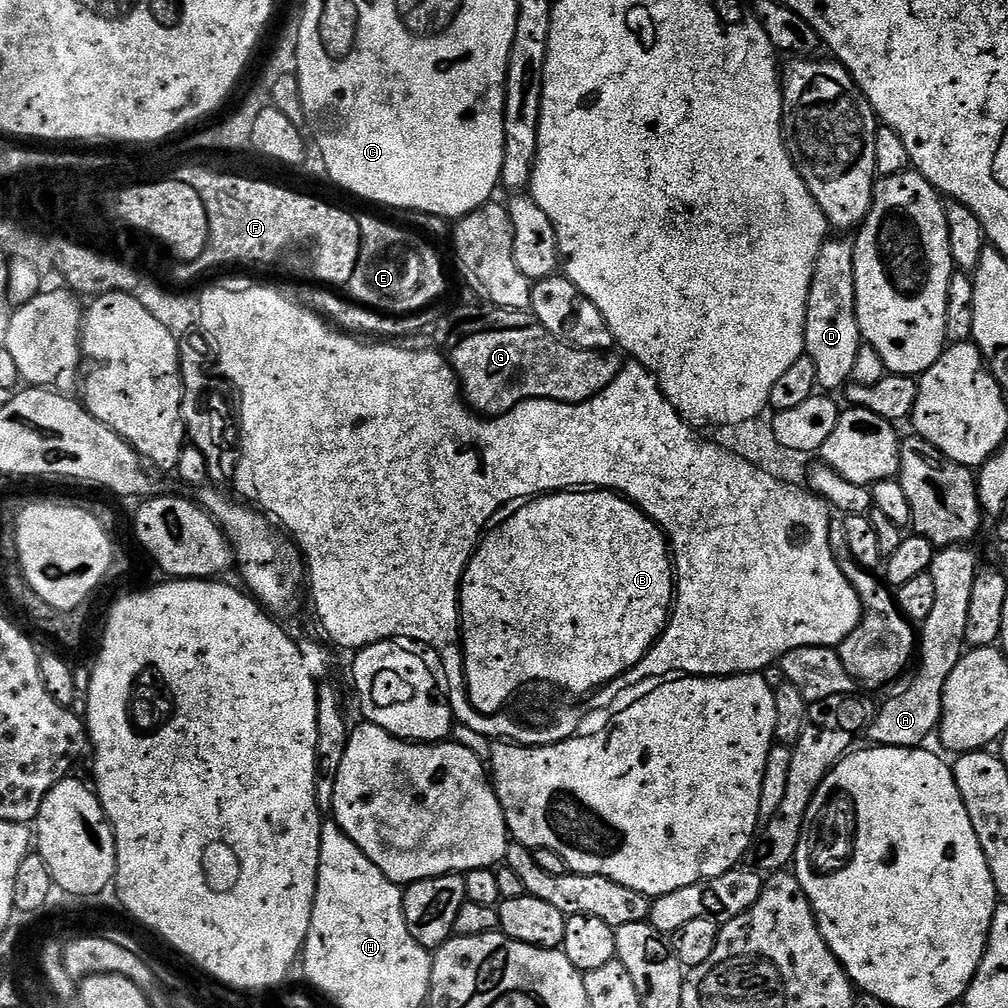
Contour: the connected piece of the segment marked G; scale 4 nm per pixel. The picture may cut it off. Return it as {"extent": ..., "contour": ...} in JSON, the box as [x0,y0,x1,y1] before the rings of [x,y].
{"extent":[450,326,622,418],"contour":[[[531,326],[532,328],[496,328],[493,332],[476,332],[473,336],[468,336],[450,355],[450,363],[454,371],[456,371],[456,379],[460,381],[460,391],[464,394],[464,399],[469,408],[473,412],[484,418],[495,418],[504,416],[510,410],[514,410],[514,406],[518,406],[523,400],[557,400],[563,404],[581,404],[590,398],[594,398],[602,390],[606,390],[606,386],[610,386],[610,382],[614,382],[614,378],[619,374],[622,367],[622,360],[615,356],[615,351],[609,350],[603,352],[591,352],[590,350],[582,350],[581,348],[572,348],[568,344],[563,344],[558,338],[554,338],[545,328],[539,326]]]}

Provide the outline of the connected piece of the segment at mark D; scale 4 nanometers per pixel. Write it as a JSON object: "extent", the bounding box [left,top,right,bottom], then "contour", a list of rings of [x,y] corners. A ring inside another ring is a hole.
{"extent":[804,241,862,393],"contour":[[[824,241],[814,266],[810,282],[810,294],[806,306],[806,326],[804,327],[804,351],[818,370],[817,385],[825,393],[835,393],[835,388],[843,389],[852,379],[854,358],[858,354],[862,337],[856,317],[856,287],[854,286],[853,241]]]}

